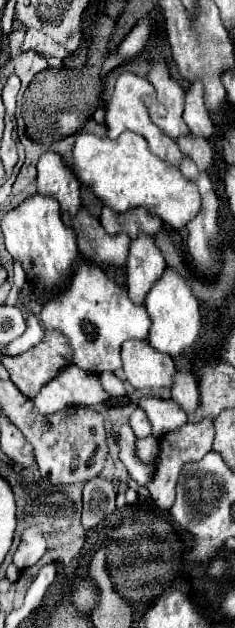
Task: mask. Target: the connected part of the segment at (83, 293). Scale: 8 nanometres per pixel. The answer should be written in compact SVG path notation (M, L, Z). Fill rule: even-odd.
M78 261L78 269L74 269L74 281L70 281L70 289L66 293L58 293L58 297L50 297L40 313L40 321L46 329L62 331L74 349L74 365L90 373L118 371L122 367L120 347L126 339L148 339L150 317L144 305L134 305L128 297L128 289L112 281L104 275L98 265L90 265L90 261ZM84 323L94 325L96 337L88 337L84 333Z

